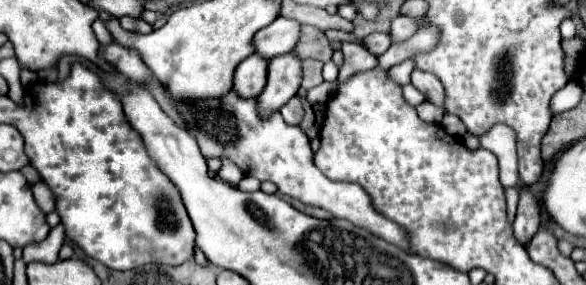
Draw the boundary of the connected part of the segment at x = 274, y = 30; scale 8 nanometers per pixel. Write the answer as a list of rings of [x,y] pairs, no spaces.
[[[278,16],[278,20],[274,20],[256,34],[256,52],[266,58],[274,58],[294,50],[300,40],[300,28],[302,24],[298,20]]]

